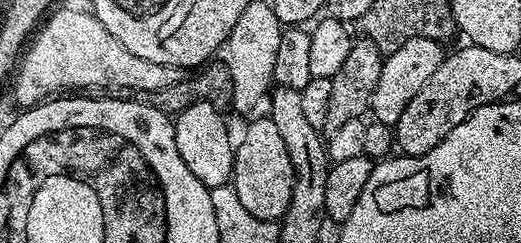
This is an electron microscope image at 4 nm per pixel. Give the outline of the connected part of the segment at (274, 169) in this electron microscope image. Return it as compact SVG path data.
M267 118L253 120L246 126L241 140L239 136L233 150L231 185L243 206L260 221L277 222L284 216L293 189L293 167L287 154L287 145L283 143L275 122Z

